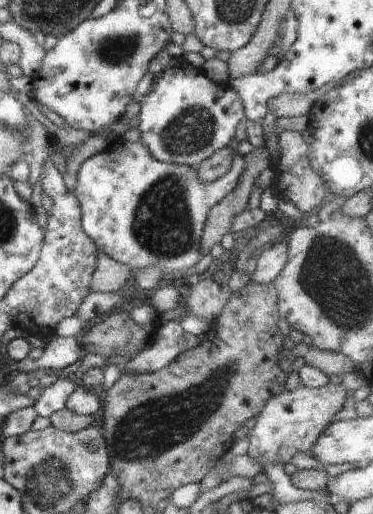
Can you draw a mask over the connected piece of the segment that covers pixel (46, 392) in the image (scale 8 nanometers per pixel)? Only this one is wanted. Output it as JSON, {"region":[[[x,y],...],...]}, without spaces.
{"region":[[[58,376],[57,381],[50,387],[43,389],[39,399],[36,400],[33,407],[39,416],[50,419],[56,411],[66,407],[67,400],[79,384],[71,381],[67,377]]]}

